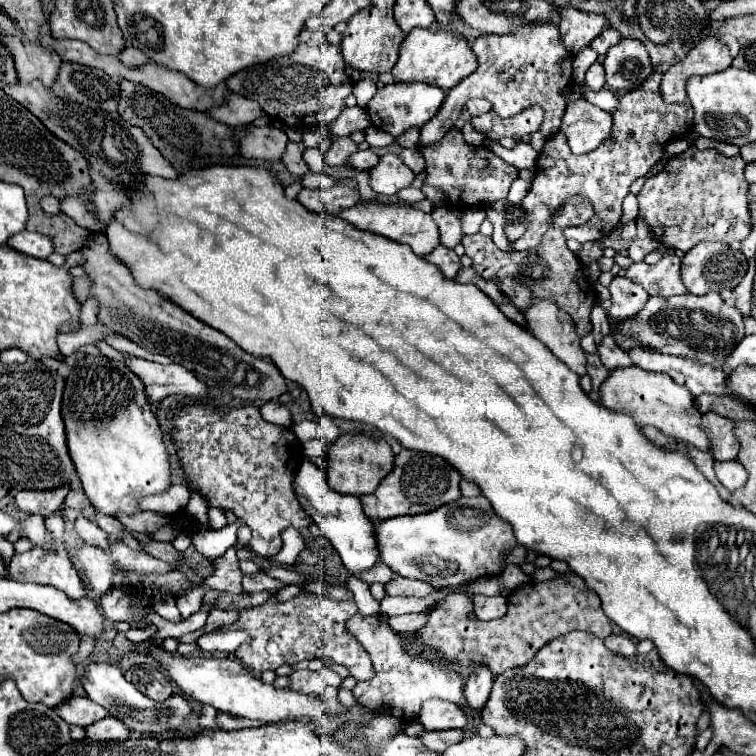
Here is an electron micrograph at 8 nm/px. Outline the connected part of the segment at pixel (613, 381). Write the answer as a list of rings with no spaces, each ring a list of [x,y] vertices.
[[[638,366],[618,368],[618,370],[610,372],[610,378],[606,380],[606,384],[602,384],[600,404],[614,412],[630,414],[638,426],[654,426],[662,434],[666,434],[678,442],[684,442],[684,444],[696,446],[698,450],[710,452],[710,440],[700,426],[702,412],[698,410],[694,396],[690,396],[686,386],[674,384],[674,380],[670,380],[670,376],[646,372]]]

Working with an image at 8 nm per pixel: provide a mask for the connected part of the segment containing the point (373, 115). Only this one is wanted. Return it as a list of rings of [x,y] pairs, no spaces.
[[[394,82],[394,84],[380,88],[374,94],[374,98],[368,102],[368,112],[370,112],[370,120],[376,128],[398,138],[406,130],[422,128],[428,120],[432,120],[438,114],[444,100],[446,100],[446,92],[442,92],[440,88],[430,88],[430,84],[398,84],[398,82]]]

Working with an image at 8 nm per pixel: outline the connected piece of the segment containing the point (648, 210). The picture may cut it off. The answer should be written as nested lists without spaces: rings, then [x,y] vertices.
[[[690,146],[686,152],[670,158],[666,166],[652,178],[646,180],[644,188],[638,194],[638,210],[640,218],[650,226],[652,236],[662,244],[682,252],[688,252],[702,240],[724,242],[730,246],[738,246],[752,230],[750,220],[750,200],[748,200],[748,182],[744,180],[746,162],[742,156],[722,156],[716,150],[698,150]]]

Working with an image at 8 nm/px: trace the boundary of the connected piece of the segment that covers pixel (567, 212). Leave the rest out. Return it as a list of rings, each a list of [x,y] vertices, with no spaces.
[[[570,198],[554,216],[552,216],[552,228],[546,232],[542,244],[534,250],[526,252],[502,252],[496,248],[490,236],[484,234],[472,234],[462,238],[462,246],[466,248],[466,256],[472,258],[472,268],[486,280],[492,280],[498,284],[498,288],[510,298],[510,302],[516,306],[516,310],[526,312],[536,298],[546,298],[558,304],[564,312],[568,312],[576,324],[576,332],[580,338],[588,336],[592,332],[590,324],[590,312],[594,308],[596,292],[592,290],[592,284],[584,276],[584,266],[578,256],[574,256],[568,246],[566,238],[562,234],[562,226],[574,224],[574,222],[588,222],[594,216],[594,210],[586,198]]]

